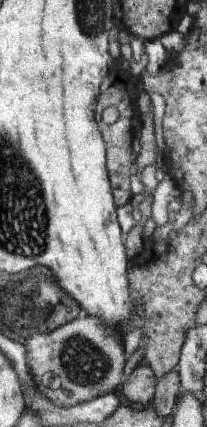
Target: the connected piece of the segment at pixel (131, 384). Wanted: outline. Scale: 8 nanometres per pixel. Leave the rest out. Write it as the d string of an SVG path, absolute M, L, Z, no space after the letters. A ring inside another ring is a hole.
M142 361L126 378L124 384L121 386L120 393L123 394L127 403L145 406L153 398L155 382L156 379L154 378L152 369Z

